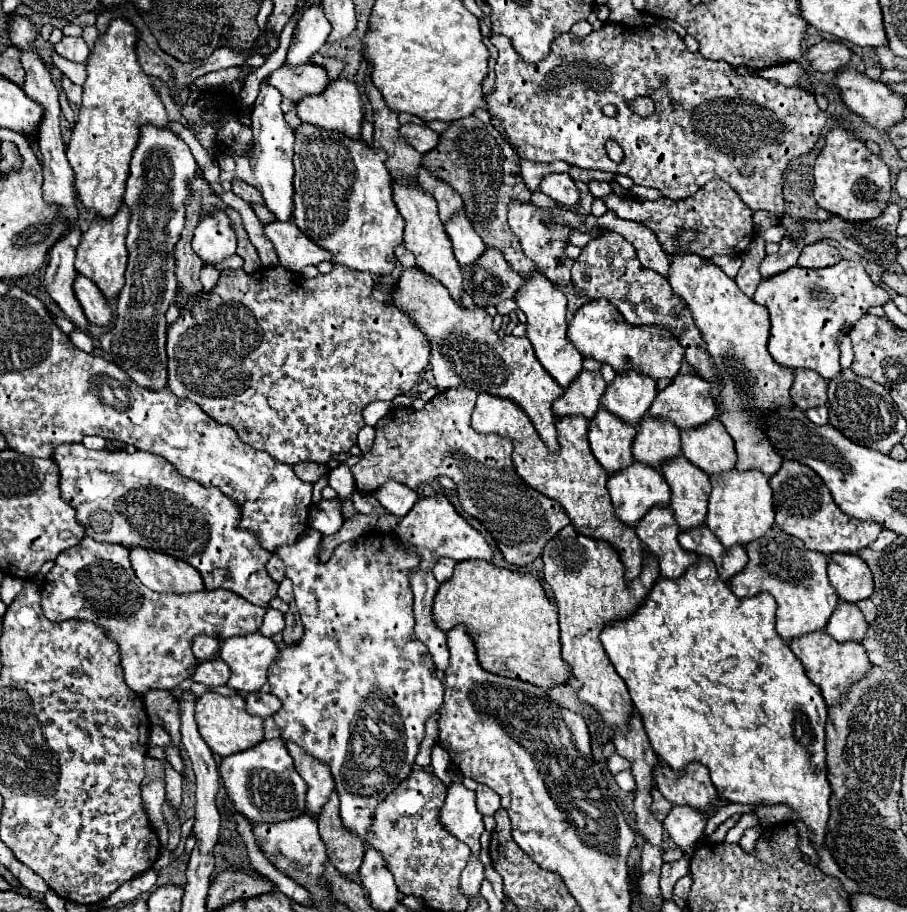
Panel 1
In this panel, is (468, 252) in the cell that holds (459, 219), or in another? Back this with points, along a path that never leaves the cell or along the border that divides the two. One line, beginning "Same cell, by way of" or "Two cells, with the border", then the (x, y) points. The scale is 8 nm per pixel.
Same cell, by way of (459, 238)

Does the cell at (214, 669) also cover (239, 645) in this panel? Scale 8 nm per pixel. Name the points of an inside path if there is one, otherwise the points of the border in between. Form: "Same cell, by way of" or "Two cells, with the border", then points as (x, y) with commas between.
Two cells, with the border (219, 657), (222, 660), (224, 660), (226, 664), (228, 664), (231, 670), (231, 676), (229, 677), (227, 685)

